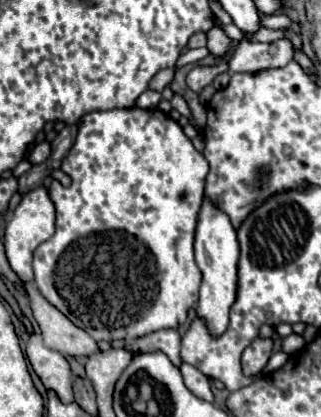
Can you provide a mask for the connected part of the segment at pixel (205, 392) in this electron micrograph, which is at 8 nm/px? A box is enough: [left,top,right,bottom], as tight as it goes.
[181,363,213,401]

